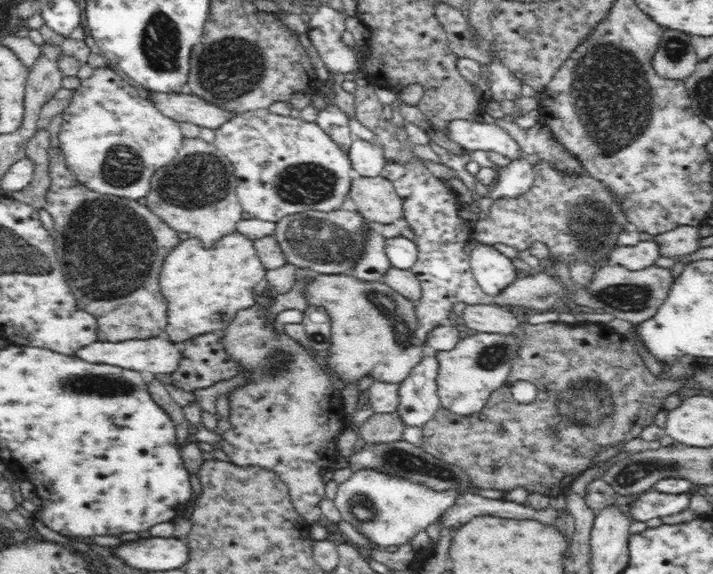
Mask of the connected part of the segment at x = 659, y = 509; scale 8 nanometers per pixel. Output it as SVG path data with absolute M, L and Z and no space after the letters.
M656 490L641 493L639 498L632 502L628 509L632 520L646 522L652 518L672 516L688 509L690 493L664 494Z

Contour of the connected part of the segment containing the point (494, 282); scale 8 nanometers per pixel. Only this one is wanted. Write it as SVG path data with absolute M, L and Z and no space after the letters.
M478 243L470 252L469 261L477 285L488 297L498 298L519 275L512 259L492 245Z

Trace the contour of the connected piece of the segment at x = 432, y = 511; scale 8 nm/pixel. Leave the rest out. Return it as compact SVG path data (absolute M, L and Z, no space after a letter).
M367 468L353 472L348 480L340 483L333 501L342 520L350 522L360 534L378 547L389 549L406 544L418 532L436 522L441 514L456 502L458 496L458 491L432 490L420 483Z

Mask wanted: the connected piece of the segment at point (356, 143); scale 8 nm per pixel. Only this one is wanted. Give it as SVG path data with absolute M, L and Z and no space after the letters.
M359 138L352 141L347 155L351 166L360 176L380 176L384 165L387 163L383 147L380 144L370 143Z

